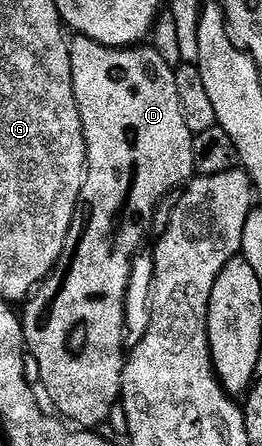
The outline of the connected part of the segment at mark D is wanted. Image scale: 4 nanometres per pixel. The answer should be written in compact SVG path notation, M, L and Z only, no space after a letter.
M75 36L73 40L70 41L70 58L72 59L72 83L74 84L74 94L76 95L76 103L80 107L80 123L84 127L84 139L86 140L86 182L82 184L82 200L80 202L80 211L74 216L74 222L70 228L70 237L66 240L66 246L62 252L61 259L58 260L58 265L50 273L50 276L34 290L32 296L25 302L24 308L26 308L26 313L21 314L22 319L22 329L26 332L26 347L29 356L38 364L38 373L42 376L42 381L46 384L46 389L48 392L54 396L54 405L59 414L67 422L73 423L75 421L75 426L78 427L98 427L98 424L109 422L110 412L112 411L114 405L119 404L120 398L122 396L122 372L126 366L126 357L124 356L124 349L122 353L122 340L126 337L126 292L130 289L130 276L134 273L134 256L138 253L138 248L142 245L142 240L146 237L146 232L154 225L154 212L158 209L158 204L162 201L162 196L165 193L170 193L173 189L181 190L183 186L187 184L195 176L194 172L194 139L195 134L188 131L188 123L184 123L184 111L180 111L180 95L176 95L176 79L174 78L174 69L172 65L169 65L160 54L154 49L142 49L146 47L127 47L125 49L110 49L106 45L101 45L96 43L92 39L87 37Z

